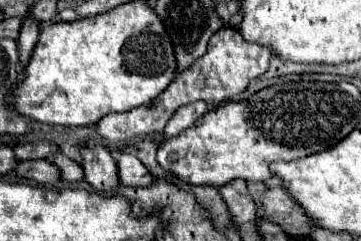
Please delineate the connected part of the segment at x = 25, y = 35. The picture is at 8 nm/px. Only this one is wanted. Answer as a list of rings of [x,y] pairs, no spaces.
[[[26,19],[24,25],[22,25],[22,31],[20,31],[20,49],[22,49],[22,57],[20,57],[20,65],[24,67],[28,63],[28,57],[34,49],[38,41],[38,23],[34,19]]]

